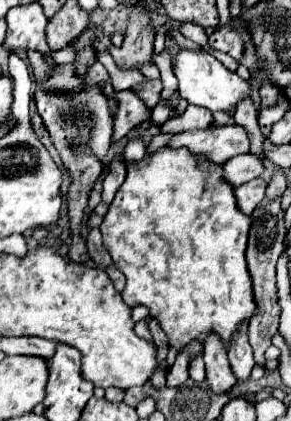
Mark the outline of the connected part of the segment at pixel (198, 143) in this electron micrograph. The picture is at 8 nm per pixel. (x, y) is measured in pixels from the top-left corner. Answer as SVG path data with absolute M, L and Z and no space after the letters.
M241 125L207 127L183 131L169 141L169 147L187 147L197 155L207 155L215 163L225 163L227 159L249 153L249 135Z

